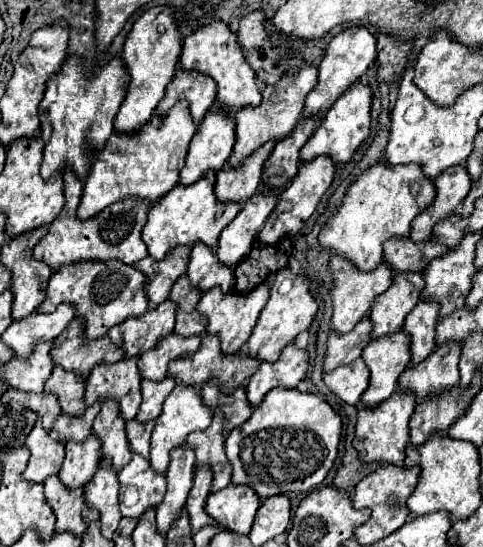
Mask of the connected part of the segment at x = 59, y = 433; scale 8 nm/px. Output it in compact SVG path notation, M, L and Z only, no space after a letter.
M94 403L92 407L88 407L84 411L84 415L80 417L68 417L68 415L60 415L50 431L52 439L54 441L62 441L62 443L68 443L68 441L84 441L90 433L92 433L92 421L94 417L98 415L100 411L100 405L102 403Z

